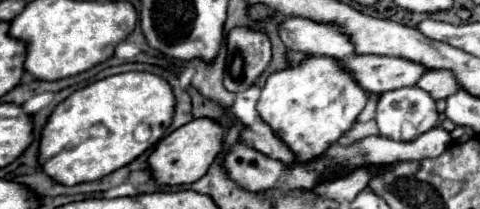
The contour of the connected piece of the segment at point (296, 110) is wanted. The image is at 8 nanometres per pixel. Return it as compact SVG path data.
M308 55L300 63L272 73L266 79L256 109L262 121L296 153L298 161L310 161L354 125L366 101L368 93L356 85L348 69L340 69L340 59Z

